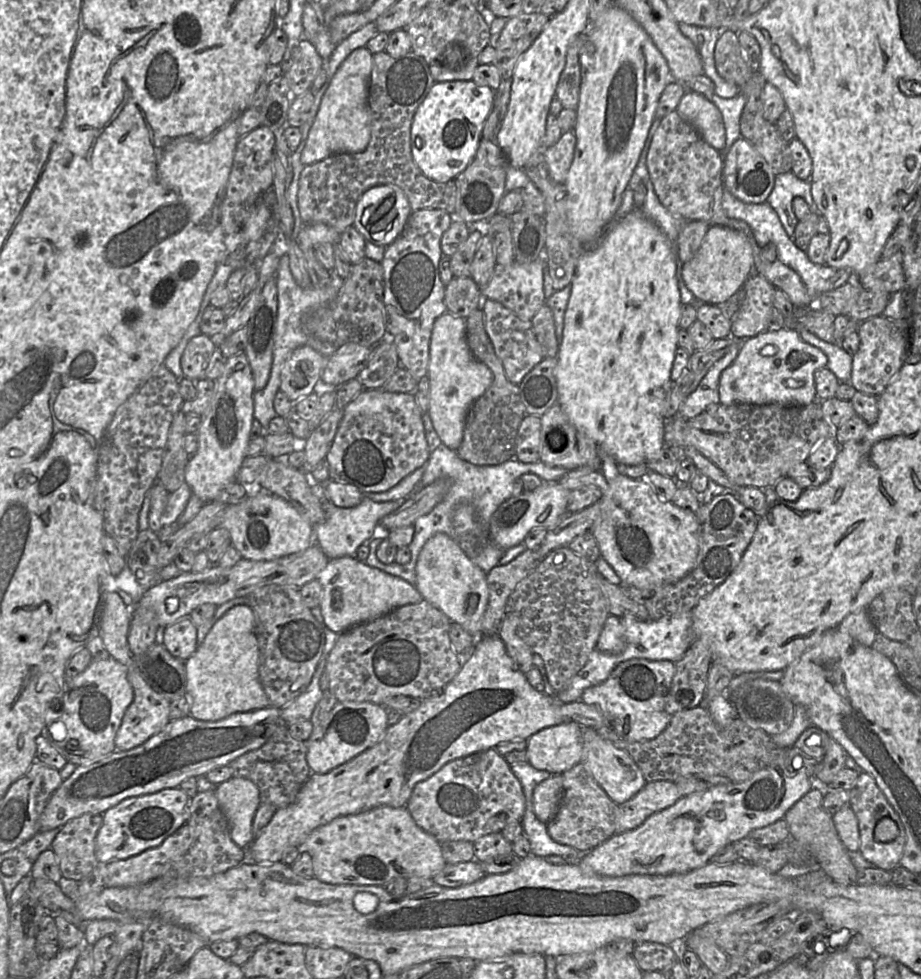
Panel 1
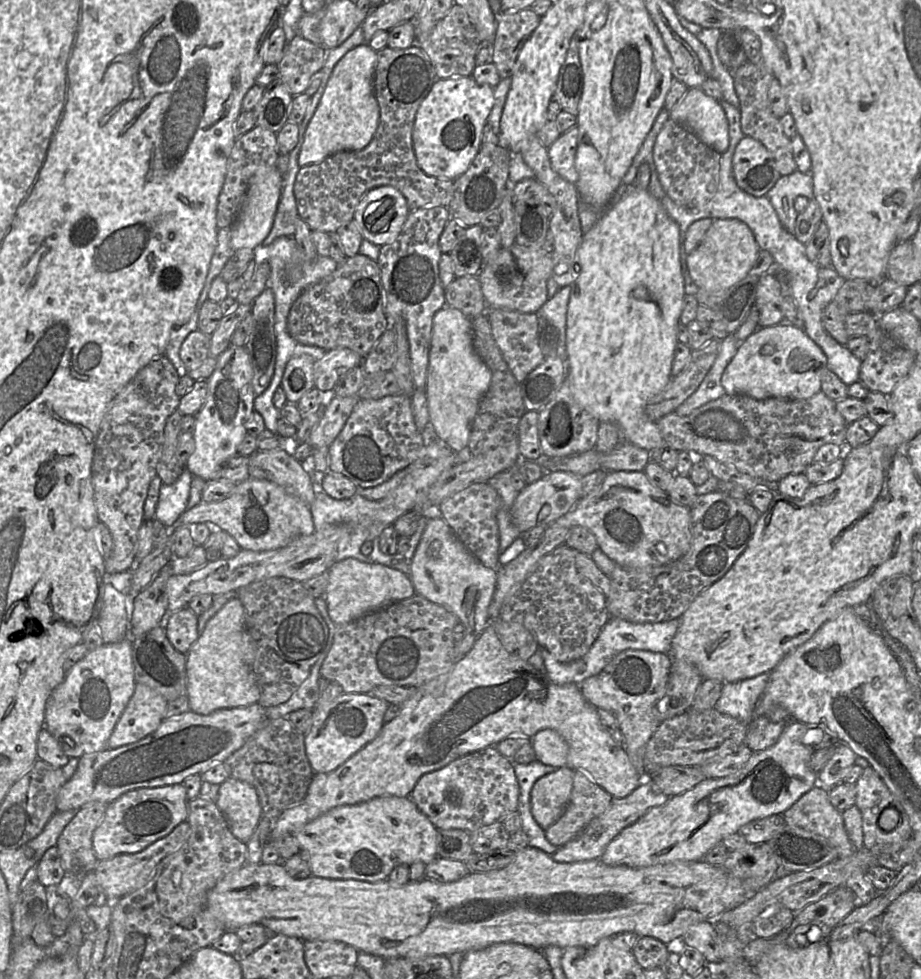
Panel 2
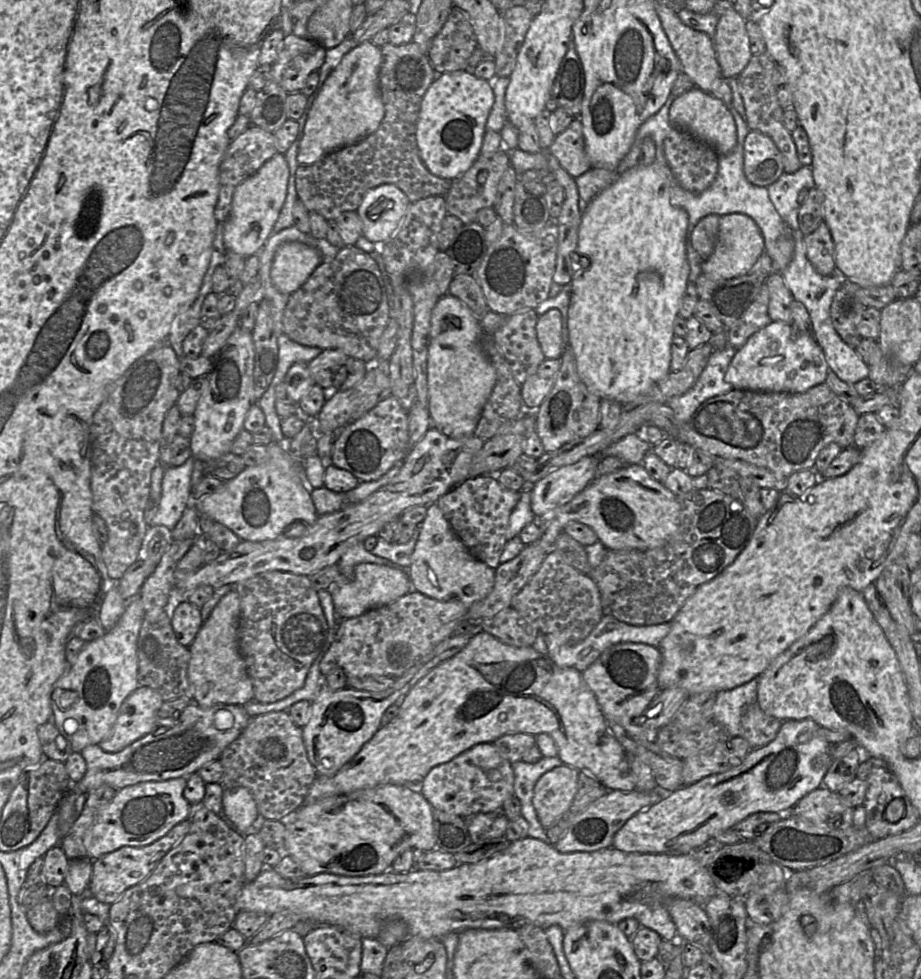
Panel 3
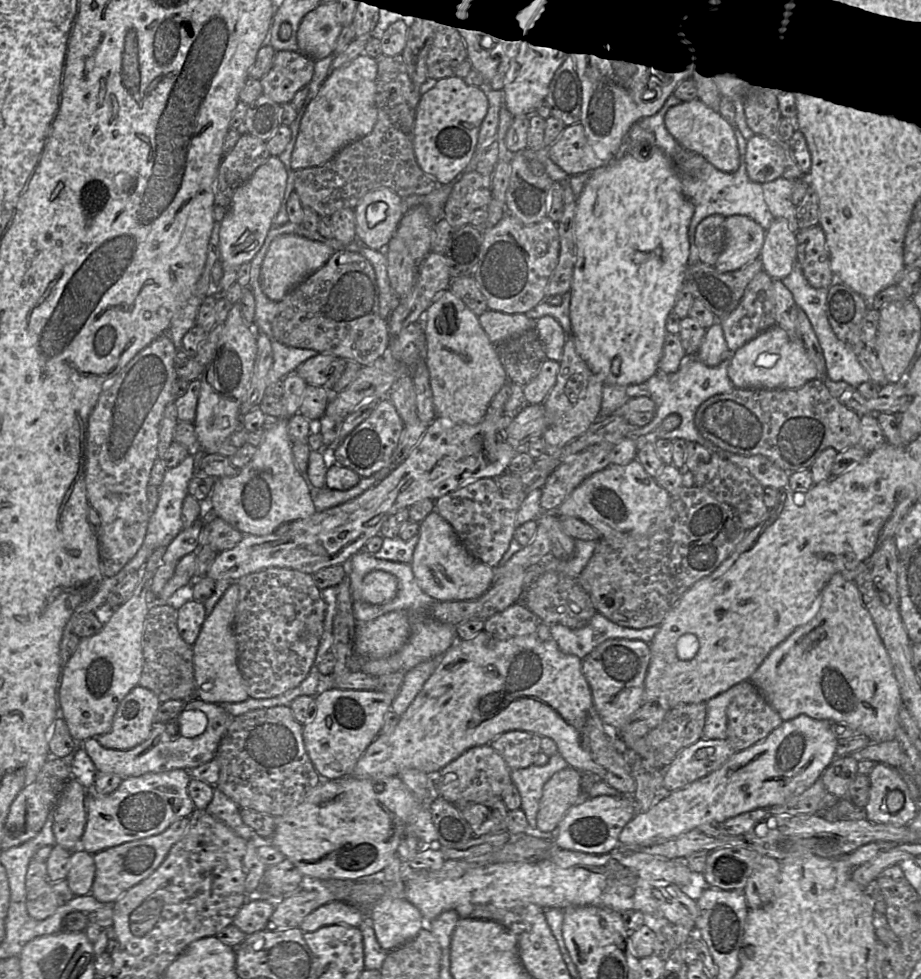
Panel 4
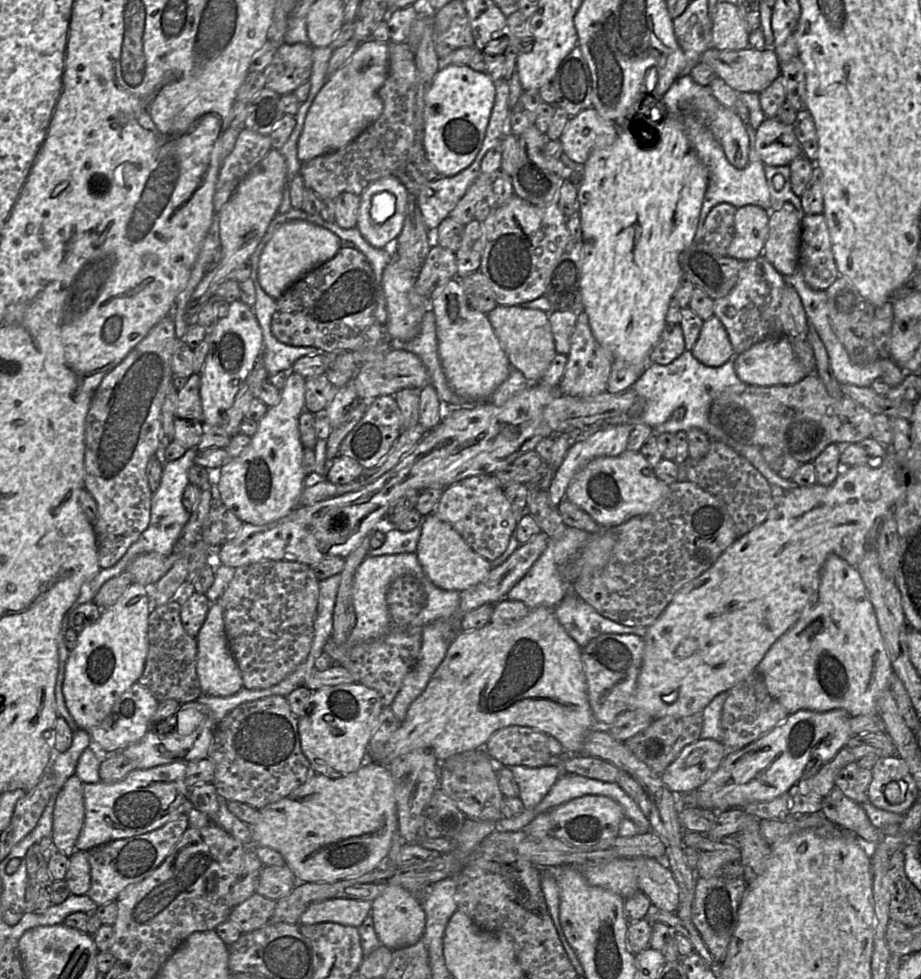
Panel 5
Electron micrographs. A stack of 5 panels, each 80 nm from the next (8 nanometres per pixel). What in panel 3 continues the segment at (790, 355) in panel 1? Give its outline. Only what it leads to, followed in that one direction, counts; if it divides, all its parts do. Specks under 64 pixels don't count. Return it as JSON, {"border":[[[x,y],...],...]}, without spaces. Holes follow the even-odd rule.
{"border":[[[771,322],[736,350],[724,380],[738,390],[804,393],[824,383],[828,372],[825,355],[814,337],[798,332],[788,323]]]}

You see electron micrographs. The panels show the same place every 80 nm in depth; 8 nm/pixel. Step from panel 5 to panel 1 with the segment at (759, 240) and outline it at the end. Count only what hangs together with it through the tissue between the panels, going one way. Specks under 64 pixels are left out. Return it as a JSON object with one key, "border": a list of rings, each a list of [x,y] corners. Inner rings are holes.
{"border":[[[710,225],[693,258],[682,265],[681,276],[694,297],[717,305],[728,300],[753,272],[753,249],[742,232],[720,225]]]}

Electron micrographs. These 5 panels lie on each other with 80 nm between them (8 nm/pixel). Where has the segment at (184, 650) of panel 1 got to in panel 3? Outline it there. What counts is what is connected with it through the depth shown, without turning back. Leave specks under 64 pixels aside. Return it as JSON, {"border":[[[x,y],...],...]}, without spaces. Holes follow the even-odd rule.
{"border":[[[188,600],[179,604],[171,617],[171,625],[176,639],[185,647],[191,645],[202,624],[201,609]]]}

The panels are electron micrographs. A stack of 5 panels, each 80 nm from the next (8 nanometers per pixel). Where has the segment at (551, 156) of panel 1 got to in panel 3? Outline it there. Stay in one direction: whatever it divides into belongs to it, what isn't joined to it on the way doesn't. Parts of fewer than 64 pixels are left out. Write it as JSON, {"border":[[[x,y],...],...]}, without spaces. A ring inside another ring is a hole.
{"border":[[[575,118],[564,132],[555,137],[549,153],[573,178],[592,168],[585,153],[583,125],[579,118]]]}

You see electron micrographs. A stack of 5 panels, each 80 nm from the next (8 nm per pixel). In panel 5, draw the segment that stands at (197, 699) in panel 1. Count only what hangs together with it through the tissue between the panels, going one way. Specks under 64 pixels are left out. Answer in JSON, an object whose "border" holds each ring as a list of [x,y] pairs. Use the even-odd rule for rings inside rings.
{"border":[[[217,601],[211,604],[206,619],[197,636],[196,670],[202,694],[227,697],[236,694],[243,688],[241,671],[233,657],[225,631],[223,607]]]}

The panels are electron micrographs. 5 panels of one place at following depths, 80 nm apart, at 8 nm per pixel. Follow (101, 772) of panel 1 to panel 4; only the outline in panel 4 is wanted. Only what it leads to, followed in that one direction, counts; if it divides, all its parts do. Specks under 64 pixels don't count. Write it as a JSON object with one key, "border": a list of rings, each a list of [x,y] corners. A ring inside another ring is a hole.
{"border":[[[195,699],[184,705],[178,715],[178,725],[167,722],[166,730],[165,722],[155,723],[150,736],[132,749],[108,749],[101,746],[94,737],[85,740],[82,747],[91,758],[97,772],[114,773],[122,779],[177,768],[191,770],[214,759],[219,743],[233,718],[220,704]]]}

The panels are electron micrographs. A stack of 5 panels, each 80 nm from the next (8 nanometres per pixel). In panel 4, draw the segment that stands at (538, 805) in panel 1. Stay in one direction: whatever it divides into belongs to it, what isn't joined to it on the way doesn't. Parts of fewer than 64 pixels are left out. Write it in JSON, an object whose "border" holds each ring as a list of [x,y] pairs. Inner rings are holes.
{"border":[[[568,766],[545,783],[536,819],[536,829],[540,834],[554,834],[567,811],[584,798],[581,774]]]}

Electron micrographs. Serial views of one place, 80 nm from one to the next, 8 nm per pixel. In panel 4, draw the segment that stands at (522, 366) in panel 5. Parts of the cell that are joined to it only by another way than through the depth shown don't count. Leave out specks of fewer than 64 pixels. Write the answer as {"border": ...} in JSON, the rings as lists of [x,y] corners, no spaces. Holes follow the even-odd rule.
{"border":[[[488,309],[479,316],[481,326],[492,343],[500,343],[529,329],[536,329],[536,320],[527,313],[506,313]]]}

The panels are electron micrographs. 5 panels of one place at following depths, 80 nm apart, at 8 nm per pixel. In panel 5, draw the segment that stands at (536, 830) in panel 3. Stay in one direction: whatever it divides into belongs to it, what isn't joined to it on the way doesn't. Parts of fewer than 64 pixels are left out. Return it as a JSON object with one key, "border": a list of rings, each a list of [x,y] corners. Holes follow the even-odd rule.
{"border":[[[566,754],[557,757],[561,757],[560,763],[557,765],[546,765],[538,768],[525,766],[511,767],[513,776],[519,787],[519,797],[525,809],[530,810],[536,807],[553,787],[557,779],[565,772],[564,762],[566,760]]]}

